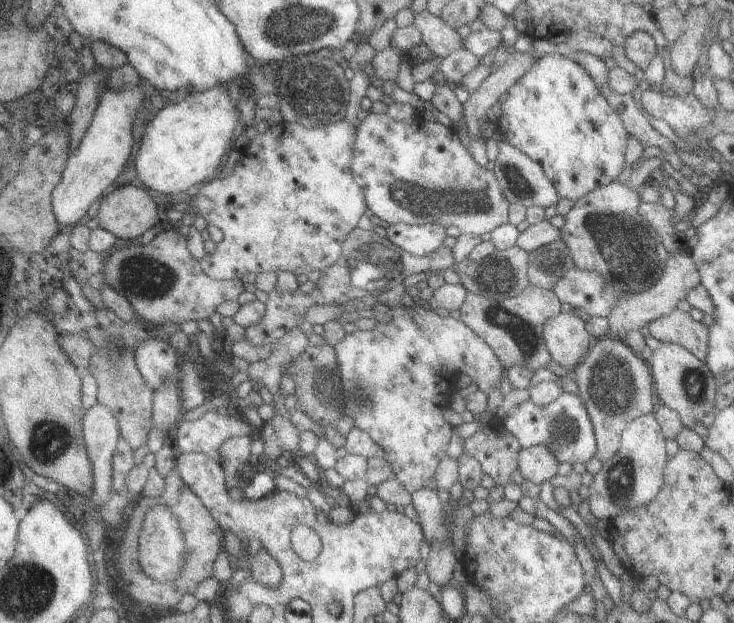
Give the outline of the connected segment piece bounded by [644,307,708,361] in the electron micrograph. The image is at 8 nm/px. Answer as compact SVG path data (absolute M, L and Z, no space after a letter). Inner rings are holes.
M674 307L671 312L666 315L657 317L655 320L646 324L644 333L648 336L659 340L663 343L675 343L676 345L682 346L685 350L688 350L695 358L701 359L702 361L706 357L707 352L707 335L708 327L707 321L694 321L689 316L687 311L683 311Z

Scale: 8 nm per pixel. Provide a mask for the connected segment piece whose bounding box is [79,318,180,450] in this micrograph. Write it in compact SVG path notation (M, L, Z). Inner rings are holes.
M115 318L108 326L95 326L85 329L79 335L94 344L94 353L89 357L87 368L96 381L97 402L107 408L117 408L117 424L121 438L124 438L134 450L146 442L146 436L151 429L152 388L145 384L134 363L134 346L145 339L165 340L179 325L148 325L139 318L124 321Z

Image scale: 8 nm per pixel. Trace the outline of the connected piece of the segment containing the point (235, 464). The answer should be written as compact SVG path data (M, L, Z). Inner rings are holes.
M243 435L238 437L226 438L218 448L219 462L225 468L228 477L225 478L226 487L237 487L240 480L237 477L239 468L247 463L250 456L249 443L251 436Z

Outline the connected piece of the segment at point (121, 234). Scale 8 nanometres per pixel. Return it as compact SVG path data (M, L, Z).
M140 184L134 185L119 186L106 196L101 196L96 214L99 228L110 232L115 238L128 241L142 239L144 232L158 221L159 208L153 202L153 198L149 196L147 190L141 188Z

